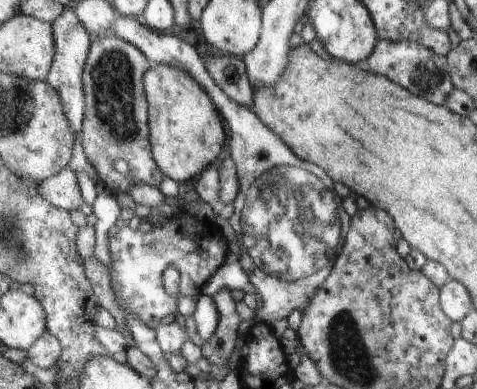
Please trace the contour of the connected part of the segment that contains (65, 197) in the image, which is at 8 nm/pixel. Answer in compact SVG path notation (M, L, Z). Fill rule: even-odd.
M70 169L44 180L40 184L40 192L55 208L62 208L67 212L78 211L83 205L77 174Z

